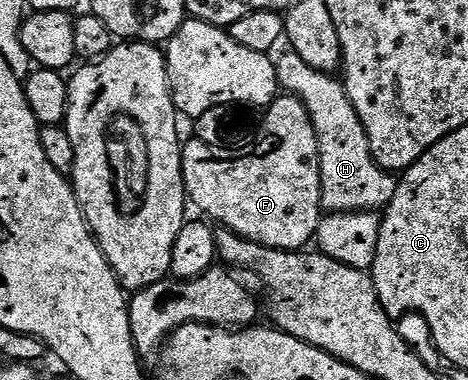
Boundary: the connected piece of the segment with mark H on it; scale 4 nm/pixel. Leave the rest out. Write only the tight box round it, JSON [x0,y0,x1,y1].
[276,53,398,214]

